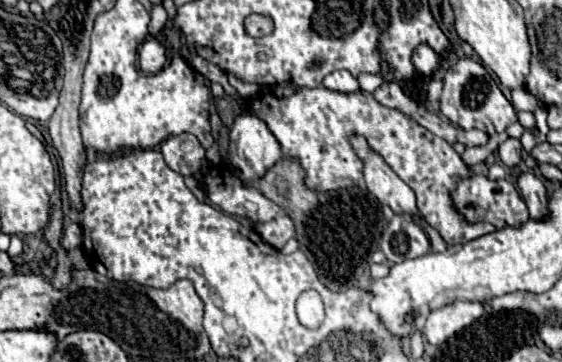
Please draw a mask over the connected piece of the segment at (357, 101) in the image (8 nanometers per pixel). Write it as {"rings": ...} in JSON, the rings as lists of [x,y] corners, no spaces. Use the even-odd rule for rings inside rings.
{"rings":[[[300,88],[290,98],[276,98],[270,92],[262,92],[250,98],[250,108],[258,110],[258,116],[274,132],[284,156],[300,160],[302,168],[306,170],[306,184],[310,188],[350,188],[360,180],[362,162],[350,148],[350,134],[362,134],[370,146],[382,154],[388,166],[416,192],[418,210],[422,212],[424,220],[440,232],[446,244],[454,246],[458,242],[470,242],[482,234],[490,234],[490,230],[496,230],[488,222],[466,224],[464,218],[452,208],[450,190],[456,188],[456,182],[462,176],[472,174],[452,146],[444,138],[438,138],[412,122],[402,112],[378,104],[378,100],[374,100],[374,96],[368,92],[340,94],[326,88]],[[364,122],[366,128],[362,126]]]}

